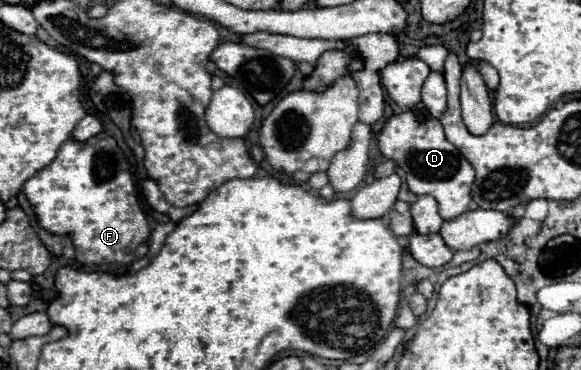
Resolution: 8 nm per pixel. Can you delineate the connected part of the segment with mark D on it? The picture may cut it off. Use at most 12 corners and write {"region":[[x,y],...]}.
{"region":[[392,116],[378,148],[406,172],[410,192],[432,194],[440,216],[472,208],[474,168],[440,120]]}

